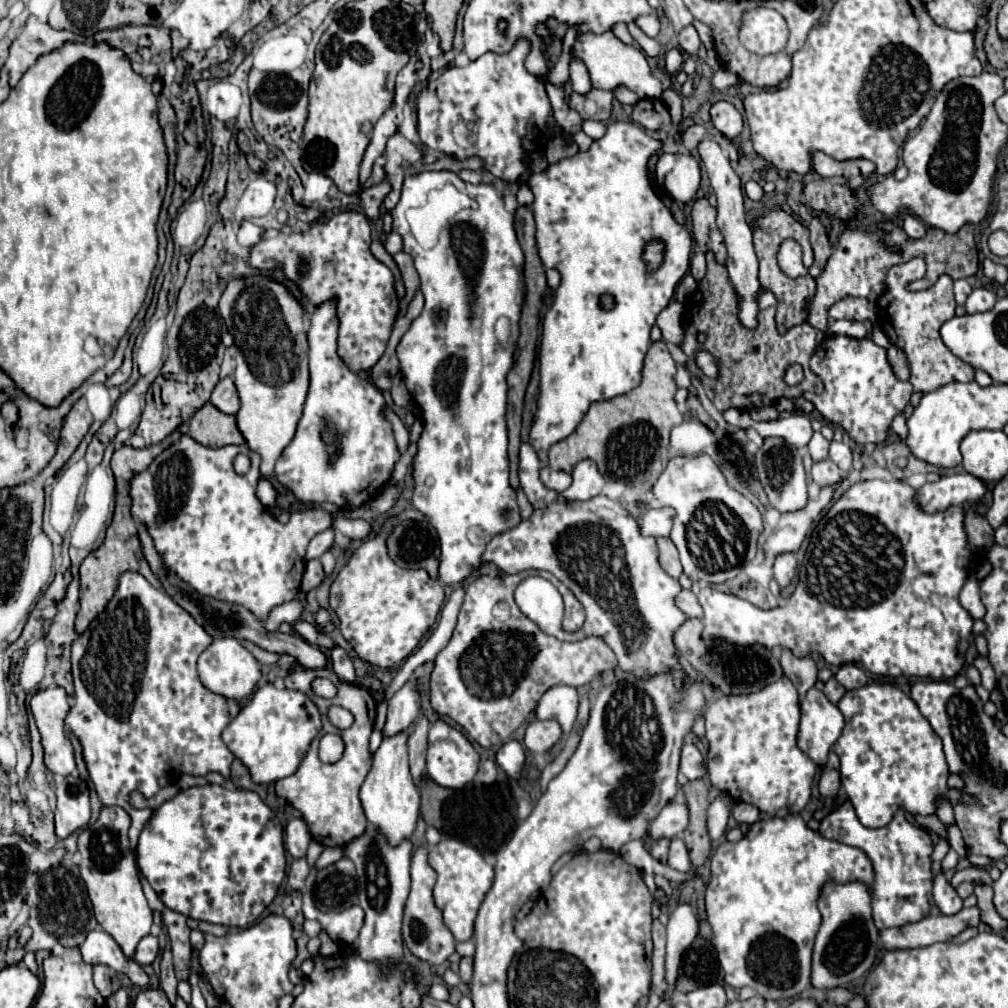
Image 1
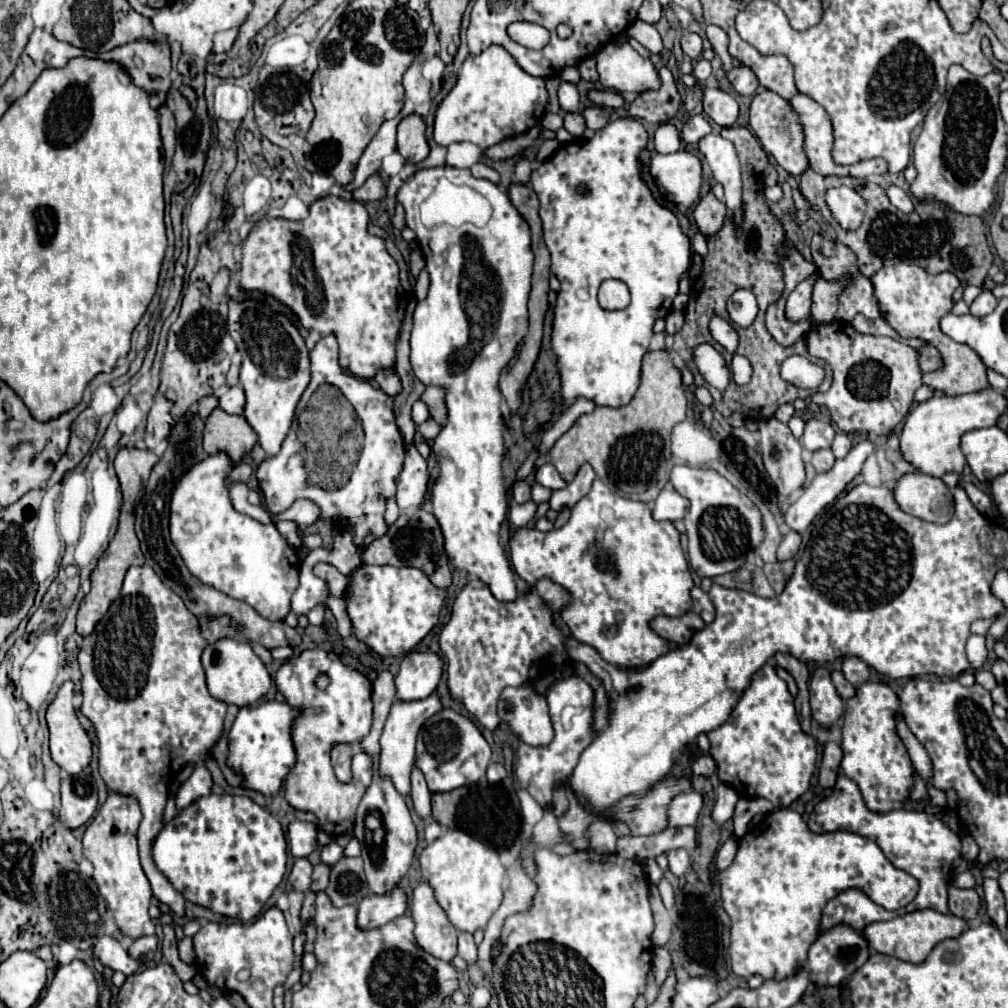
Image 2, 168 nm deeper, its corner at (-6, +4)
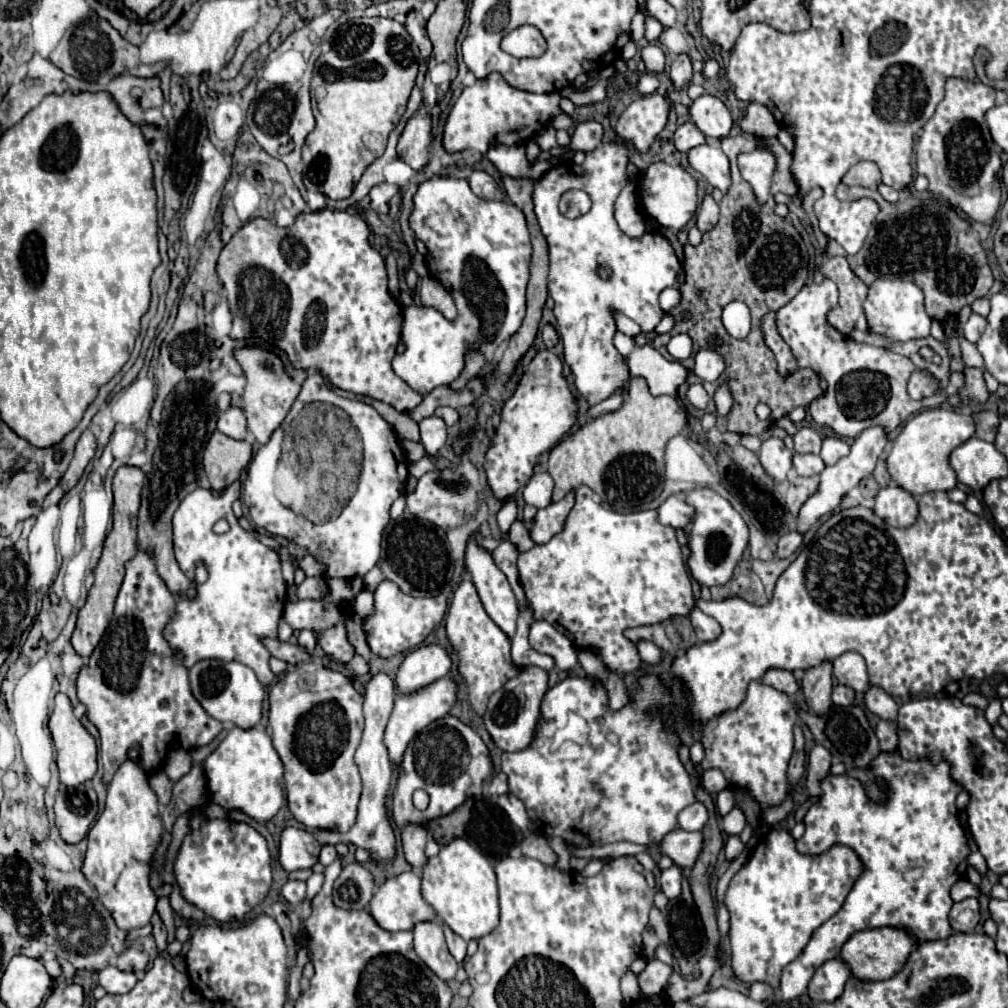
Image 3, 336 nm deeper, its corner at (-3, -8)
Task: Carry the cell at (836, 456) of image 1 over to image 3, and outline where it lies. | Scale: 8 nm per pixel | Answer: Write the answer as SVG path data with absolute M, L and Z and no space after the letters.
M828 436L828 438L824 438L824 442L822 442L820 458L822 458L828 466L832 466L832 464L836 464L842 456L846 456L848 452L850 452L850 446L846 444L846 440L842 440L842 438L838 438L838 436Z

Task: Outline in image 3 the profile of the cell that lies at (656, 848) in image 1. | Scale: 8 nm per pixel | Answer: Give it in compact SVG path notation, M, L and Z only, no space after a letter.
M678 828L660 842L660 854L672 858L674 864L678 864L680 868L692 868L700 850L702 850L700 832L682 832Z

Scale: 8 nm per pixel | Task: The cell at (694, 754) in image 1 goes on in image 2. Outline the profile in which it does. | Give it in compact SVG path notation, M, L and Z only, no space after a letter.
M697 754L693 760L691 760L691 770L693 774L701 774L701 776L711 776L715 770L717 770L717 764L711 756L707 754Z

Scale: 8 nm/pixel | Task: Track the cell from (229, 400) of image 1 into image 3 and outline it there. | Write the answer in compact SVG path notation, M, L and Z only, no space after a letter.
M230 406L226 412L218 418L218 430L230 438L244 440L246 438L246 416L240 408Z

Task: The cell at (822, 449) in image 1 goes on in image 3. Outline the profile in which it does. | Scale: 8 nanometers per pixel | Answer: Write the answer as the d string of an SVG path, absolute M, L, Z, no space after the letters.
M798 428L798 432L794 434L794 450L800 454L820 454L822 448L822 436L812 430L812 428Z

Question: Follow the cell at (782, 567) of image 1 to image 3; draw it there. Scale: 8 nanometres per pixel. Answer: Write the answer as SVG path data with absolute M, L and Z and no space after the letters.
M790 532L790 534L786 534L786 536L782 536L780 538L780 542L778 542L778 550L776 550L776 558L788 558L788 556L792 556L798 548L800 548L800 544L802 544L802 534L798 534L798 532Z

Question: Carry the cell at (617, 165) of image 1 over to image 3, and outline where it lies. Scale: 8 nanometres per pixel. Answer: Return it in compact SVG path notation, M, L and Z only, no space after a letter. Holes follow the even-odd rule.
M604 142L592 152L586 152L584 164L578 166L572 160L554 164L534 184L536 216L548 242L548 293L554 298L556 330L564 346L564 362L570 366L578 394L590 406L616 392L626 398L630 382L628 364L614 346L616 326L612 312L618 310L636 320L642 332L654 330L664 316L658 296L664 288L676 284L682 268L664 234L646 232L644 236L630 238L618 228L614 204L628 182L628 162L630 148L624 142ZM570 188L580 188L592 198L590 212L574 220L568 220L558 210L560 196ZM600 266L610 268L610 278L600 278Z

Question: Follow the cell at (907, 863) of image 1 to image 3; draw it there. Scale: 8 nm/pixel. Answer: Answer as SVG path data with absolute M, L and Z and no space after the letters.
M882 752L882 756L874 760L872 770L890 784L888 804L872 802L856 778L828 774L822 782L822 798L804 818L806 832L796 842L798 852L820 854L832 844L844 844L858 852L864 862L864 874L856 880L842 908L814 930L802 954L782 970L782 1002L802 996L816 968L840 956L848 938L860 930L896 926L914 932L920 940L940 940L952 934L948 922L948 912L954 904L950 888L964 876L966 858L970 854L954 806L962 786L956 790L948 764L934 766L928 760L906 762L898 752L894 752L894 756Z

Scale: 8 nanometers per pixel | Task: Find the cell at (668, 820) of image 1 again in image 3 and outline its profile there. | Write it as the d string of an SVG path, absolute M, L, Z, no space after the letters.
M694 802L692 806L686 806L680 814L678 814L678 824L682 830L688 832L698 832L704 828L704 824L708 822L708 812L704 808L702 802Z

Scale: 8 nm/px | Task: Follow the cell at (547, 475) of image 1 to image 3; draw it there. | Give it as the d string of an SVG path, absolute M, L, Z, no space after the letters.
M548 472L534 474L524 488L526 504L532 504L536 508L546 508L552 502L552 488L554 488L554 480Z

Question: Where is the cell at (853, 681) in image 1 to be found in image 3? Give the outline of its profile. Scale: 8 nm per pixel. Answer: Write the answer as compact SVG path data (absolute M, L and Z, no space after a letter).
M844 652L836 660L832 660L832 666L834 666L834 678L840 684L850 686L858 694L870 688L868 674L866 674L866 662L856 652Z

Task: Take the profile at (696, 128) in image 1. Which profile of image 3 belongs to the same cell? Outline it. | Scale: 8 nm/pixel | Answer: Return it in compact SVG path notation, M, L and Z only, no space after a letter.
M684 122L676 132L674 132L674 144L678 152L688 152L700 144L704 144L704 134L696 128L694 122Z

